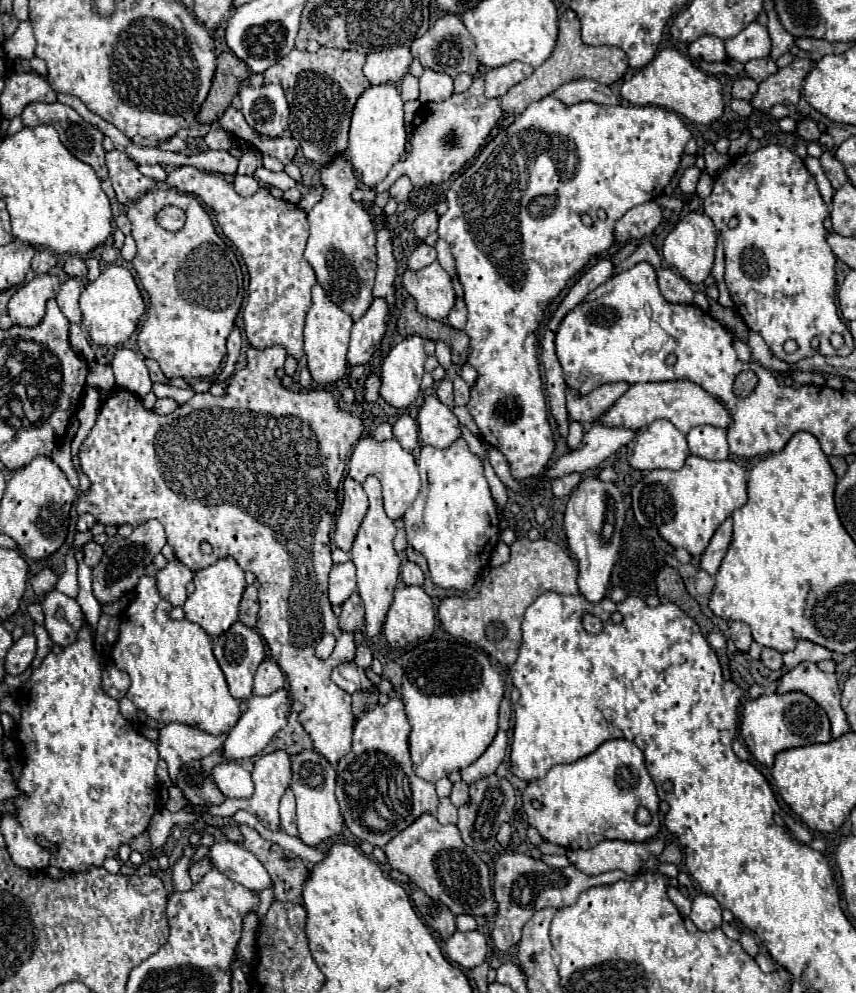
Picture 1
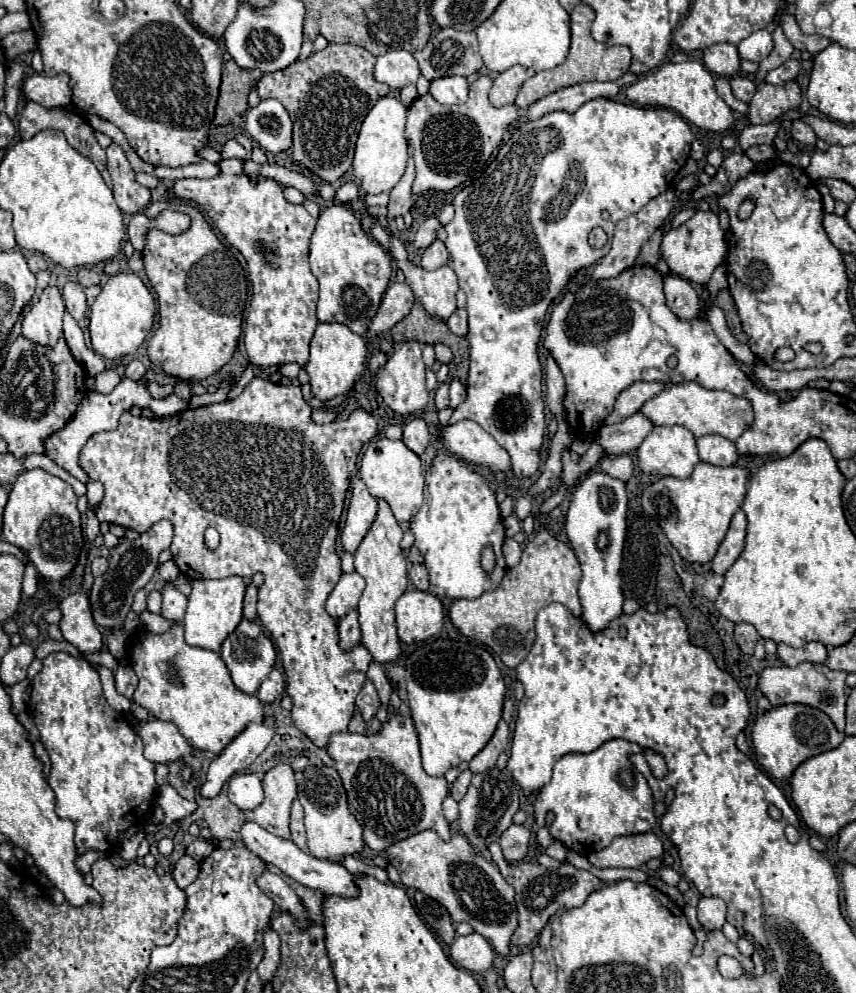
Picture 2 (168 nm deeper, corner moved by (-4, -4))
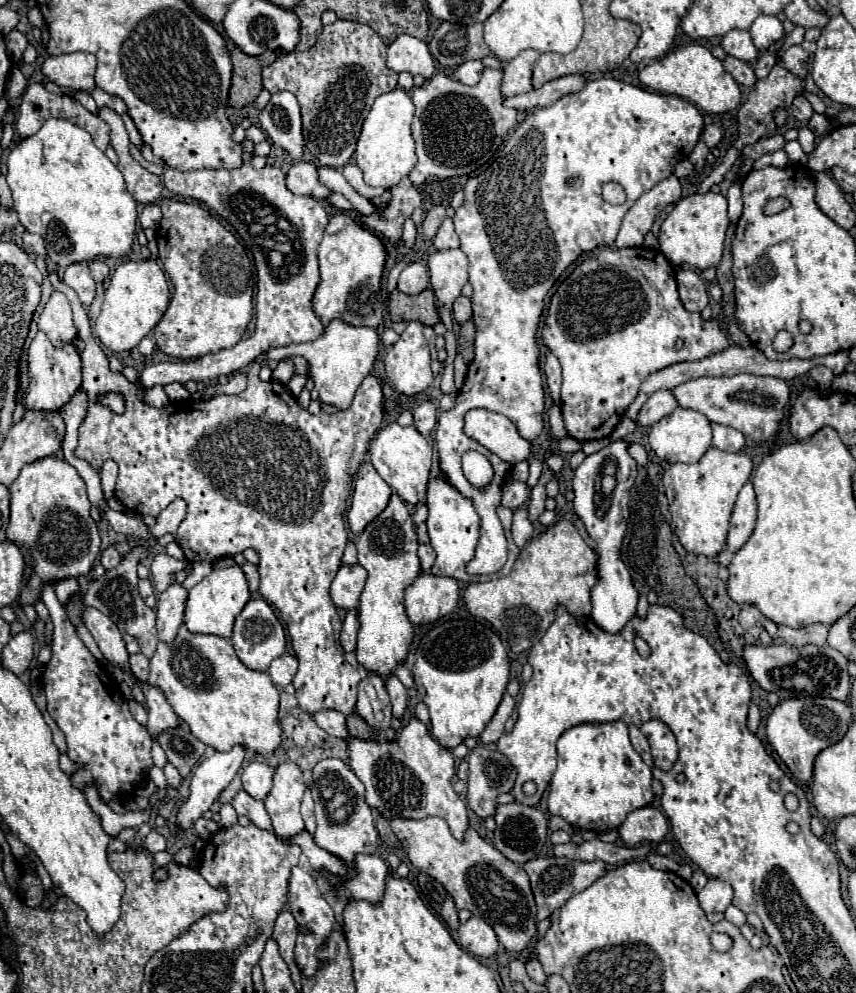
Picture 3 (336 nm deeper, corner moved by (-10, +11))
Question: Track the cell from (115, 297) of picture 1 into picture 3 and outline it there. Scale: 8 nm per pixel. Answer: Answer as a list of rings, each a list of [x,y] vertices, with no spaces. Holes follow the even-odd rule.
[[[153,259],[121,263],[109,279],[101,315],[95,321],[95,333],[109,351],[129,351],[153,331],[169,305],[169,285],[165,273]]]

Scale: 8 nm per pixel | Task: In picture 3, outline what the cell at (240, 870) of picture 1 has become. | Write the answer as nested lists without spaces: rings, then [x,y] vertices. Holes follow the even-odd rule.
[[[293,867],[291,869],[291,879],[289,879],[289,911],[293,913],[297,925],[303,927],[303,931],[299,931],[299,935],[297,935],[295,961],[301,967],[303,975],[311,977],[311,975],[315,975],[317,967],[321,965],[315,959],[315,951],[317,951],[317,947],[321,947],[325,943],[325,937],[331,933],[333,923],[335,923],[335,917],[333,917],[333,911],[331,911],[329,903],[319,893],[315,879],[309,873],[305,873],[303,869],[299,869],[299,867]]]

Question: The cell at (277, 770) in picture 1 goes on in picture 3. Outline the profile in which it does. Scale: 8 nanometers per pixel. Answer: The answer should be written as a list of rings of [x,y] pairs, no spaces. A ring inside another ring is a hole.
[[[283,763],[275,769],[273,789],[265,799],[265,807],[279,837],[291,837],[305,829],[303,819],[299,815],[299,805],[305,789],[307,785],[297,765]]]

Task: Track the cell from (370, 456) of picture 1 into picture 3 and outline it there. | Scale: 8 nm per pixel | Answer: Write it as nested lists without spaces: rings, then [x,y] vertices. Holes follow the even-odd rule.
[[[391,423],[375,435],[369,447],[369,457],[375,467],[375,471],[385,479],[385,483],[409,505],[417,505],[425,499],[427,489],[427,477],[432,465],[432,445],[425,441],[425,437],[413,429],[413,427],[401,427],[397,423]]]

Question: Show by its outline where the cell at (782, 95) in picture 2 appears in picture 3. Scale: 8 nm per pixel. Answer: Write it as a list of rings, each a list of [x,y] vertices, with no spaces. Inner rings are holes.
[[[775,65],[775,67],[771,69],[771,73],[769,73],[765,79],[759,79],[759,81],[753,85],[753,89],[751,89],[747,101],[739,107],[739,113],[737,113],[737,141],[735,141],[733,149],[727,151],[727,155],[723,157],[723,163],[713,171],[713,175],[709,175],[709,177],[699,185],[697,193],[707,193],[707,191],[711,189],[711,185],[723,181],[723,175],[725,175],[725,173],[731,169],[731,165],[739,159],[741,147],[751,145],[751,143],[757,143],[759,139],[773,135],[773,133],[777,131],[777,127],[775,127],[775,123],[773,123],[773,109],[775,109],[775,107],[789,107],[791,101],[793,101],[793,99],[797,97],[797,93],[801,93],[801,91],[803,91],[803,83],[799,81],[799,77],[791,75],[791,73],[789,73],[787,69],[783,69],[781,65]]]

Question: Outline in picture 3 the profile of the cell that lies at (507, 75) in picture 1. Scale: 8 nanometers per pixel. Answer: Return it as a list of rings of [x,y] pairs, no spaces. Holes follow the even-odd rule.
[[[527,49],[521,51],[515,59],[511,59],[505,67],[503,67],[503,81],[501,81],[501,93],[505,97],[513,97],[519,93],[527,93],[531,91],[531,69],[533,63],[539,59],[539,51],[535,49]]]

